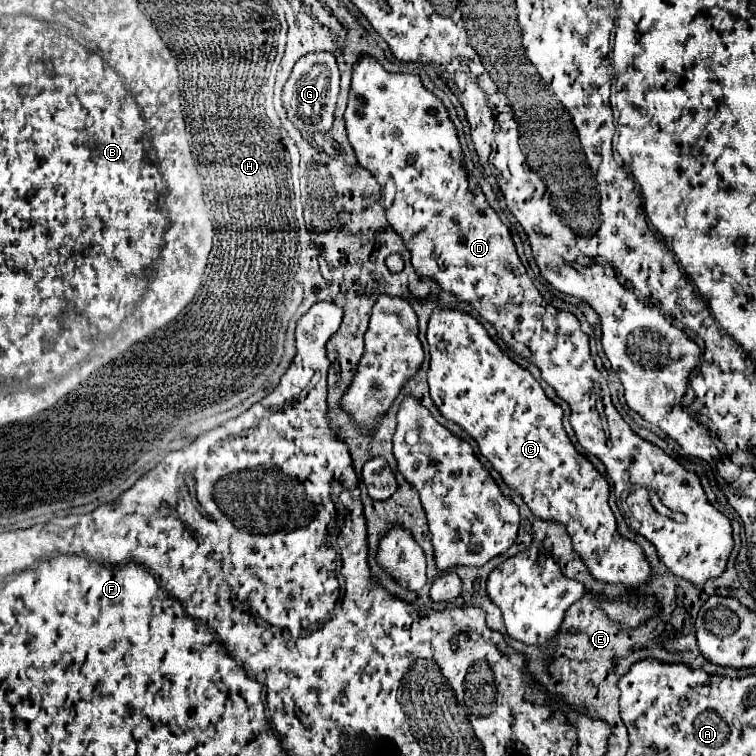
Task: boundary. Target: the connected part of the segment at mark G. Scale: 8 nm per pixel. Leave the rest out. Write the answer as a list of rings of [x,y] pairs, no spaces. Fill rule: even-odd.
[[[331,52],[305,54],[303,58],[297,60],[283,88],[283,106],[289,120],[301,126],[305,132],[327,132],[333,126],[337,92],[339,92],[339,70],[335,64],[335,56]],[[301,116],[303,116],[303,124],[301,124]]]

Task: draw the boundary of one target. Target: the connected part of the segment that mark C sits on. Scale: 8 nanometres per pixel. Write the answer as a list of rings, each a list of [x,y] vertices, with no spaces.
[[[437,308],[429,320],[427,330],[431,368],[427,372],[431,400],[443,414],[443,418],[461,426],[477,444],[481,454],[493,464],[493,468],[501,474],[505,484],[523,498],[535,518],[561,522],[565,530],[569,530],[575,552],[579,552],[593,574],[593,578],[607,584],[621,584],[625,590],[635,592],[643,584],[653,578],[653,568],[645,560],[643,550],[637,542],[621,536],[617,532],[615,516],[607,504],[609,500],[609,484],[595,470],[595,466],[575,450],[565,428],[563,428],[563,410],[553,404],[541,384],[531,376],[529,370],[515,364],[499,346],[489,338],[487,330],[463,310]]]

